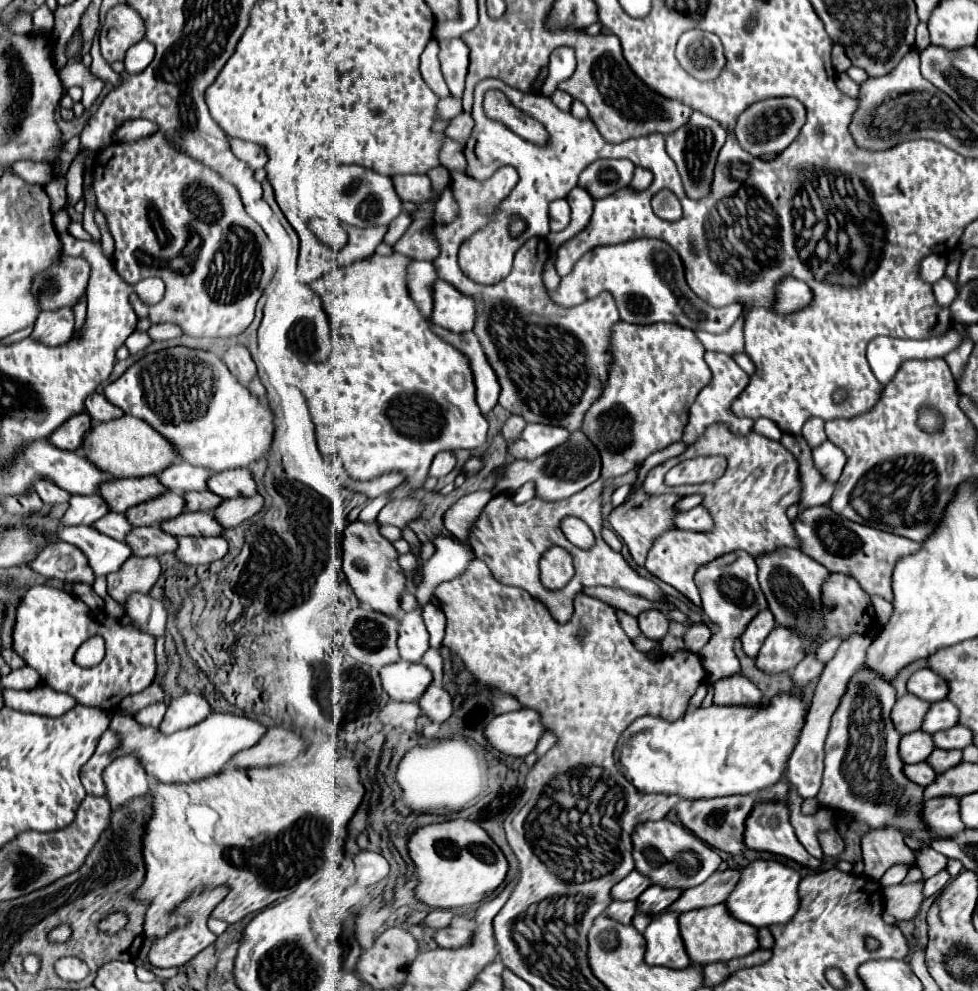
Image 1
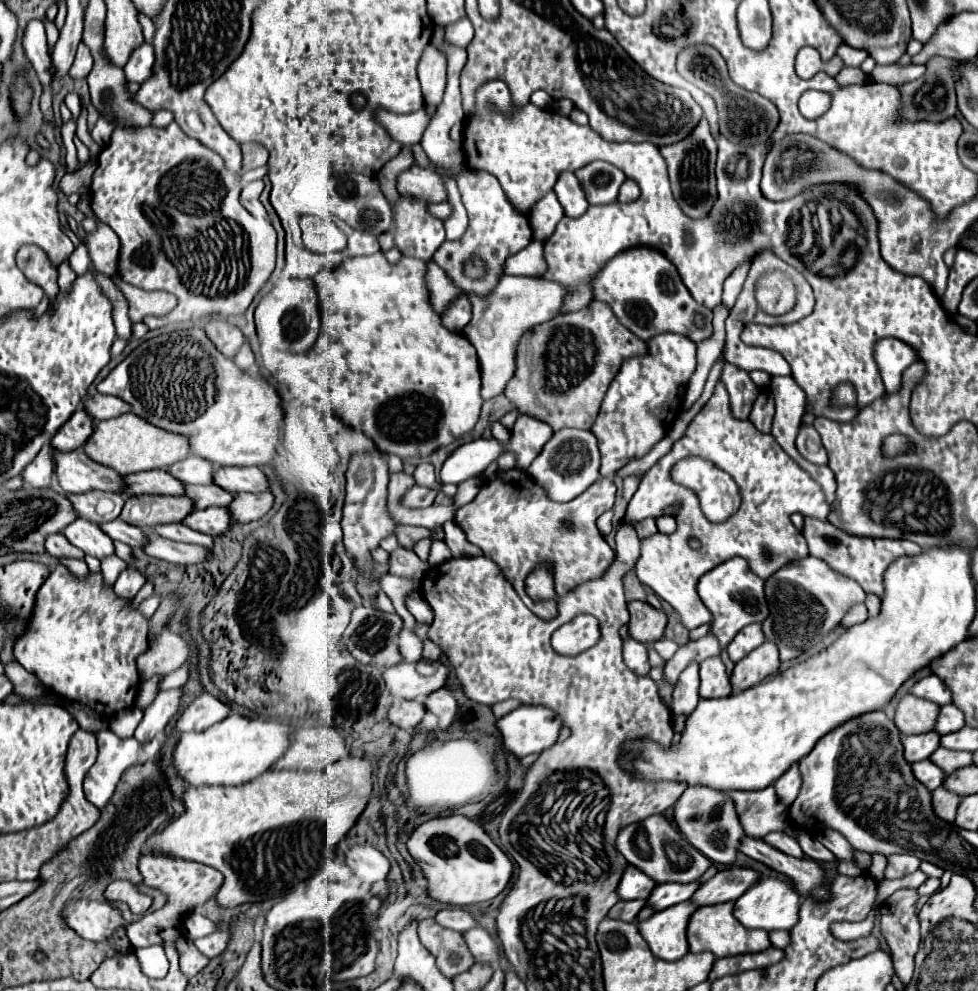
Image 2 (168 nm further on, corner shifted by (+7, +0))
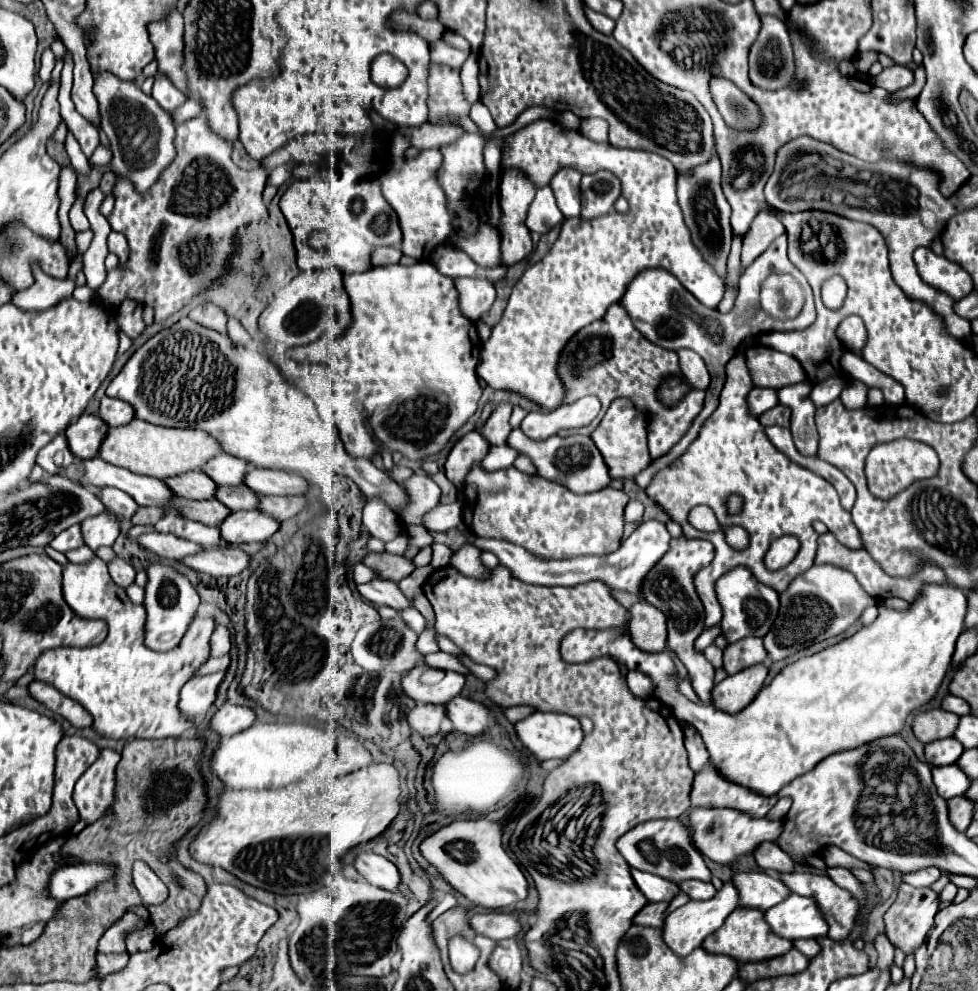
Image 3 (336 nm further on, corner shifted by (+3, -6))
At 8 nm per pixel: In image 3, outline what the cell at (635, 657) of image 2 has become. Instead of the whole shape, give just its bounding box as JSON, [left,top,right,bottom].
[626,669,654,699]

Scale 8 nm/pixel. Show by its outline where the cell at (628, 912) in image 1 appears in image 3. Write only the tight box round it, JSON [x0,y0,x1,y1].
[634,903,666,927]

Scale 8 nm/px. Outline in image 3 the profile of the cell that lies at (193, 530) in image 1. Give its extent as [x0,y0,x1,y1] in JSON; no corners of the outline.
[220,509,278,545]

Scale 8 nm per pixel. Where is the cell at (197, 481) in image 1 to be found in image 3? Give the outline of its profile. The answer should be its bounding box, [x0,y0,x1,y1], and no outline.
[200,453,248,485]

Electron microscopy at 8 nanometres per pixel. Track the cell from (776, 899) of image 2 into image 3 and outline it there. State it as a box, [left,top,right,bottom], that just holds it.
[764,893,828,939]

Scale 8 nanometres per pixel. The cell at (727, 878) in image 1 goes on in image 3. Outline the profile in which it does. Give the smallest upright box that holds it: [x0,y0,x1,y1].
[732,873,790,911]

